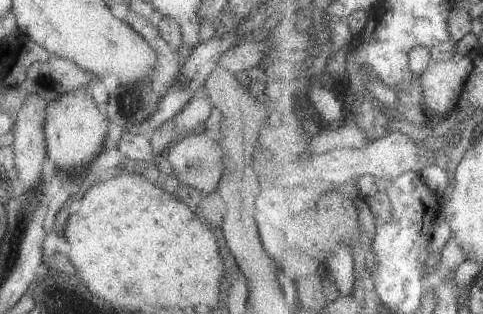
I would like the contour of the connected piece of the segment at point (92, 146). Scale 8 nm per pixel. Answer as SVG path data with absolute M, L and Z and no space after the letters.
M81 87L63 92L59 97L47 102L45 111L46 157L60 170L78 172L83 165L89 166L104 147L103 139L107 133L108 122L102 108L91 98L90 90Z

